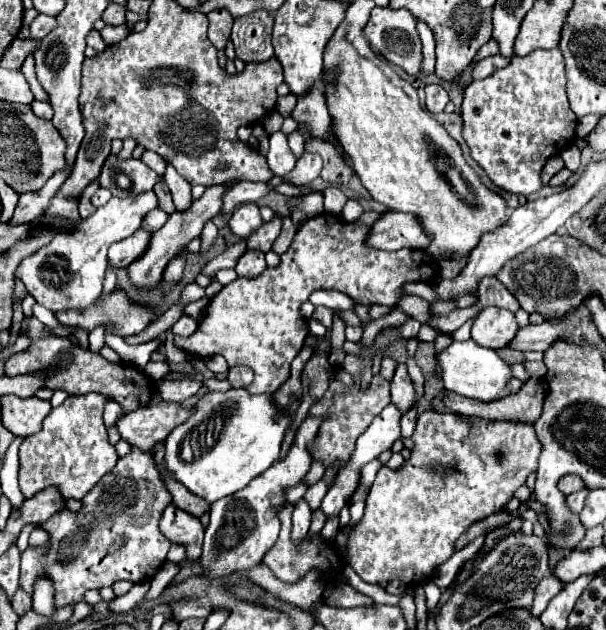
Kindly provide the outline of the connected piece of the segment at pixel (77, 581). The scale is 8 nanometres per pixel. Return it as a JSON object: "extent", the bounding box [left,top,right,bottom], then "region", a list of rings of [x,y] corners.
{"extent":[19,448,171,608],"region":[[[137,448],[131,450],[131,454],[119,458],[117,466],[109,472],[109,476],[103,476],[99,484],[81,500],[81,510],[61,510],[55,516],[51,516],[47,522],[43,522],[43,528],[51,534],[51,550],[43,552],[41,548],[27,548],[21,554],[21,580],[19,586],[31,594],[35,578],[45,572],[55,580],[55,606],[61,608],[65,604],[75,604],[83,600],[85,590],[89,588],[101,588],[111,586],[117,580],[129,580],[133,584],[147,582],[155,576],[155,572],[165,564],[167,552],[171,542],[159,532],[159,520],[163,516],[163,508],[171,504],[171,494],[165,488],[159,470],[153,462],[153,456],[149,452],[141,452]]]}

